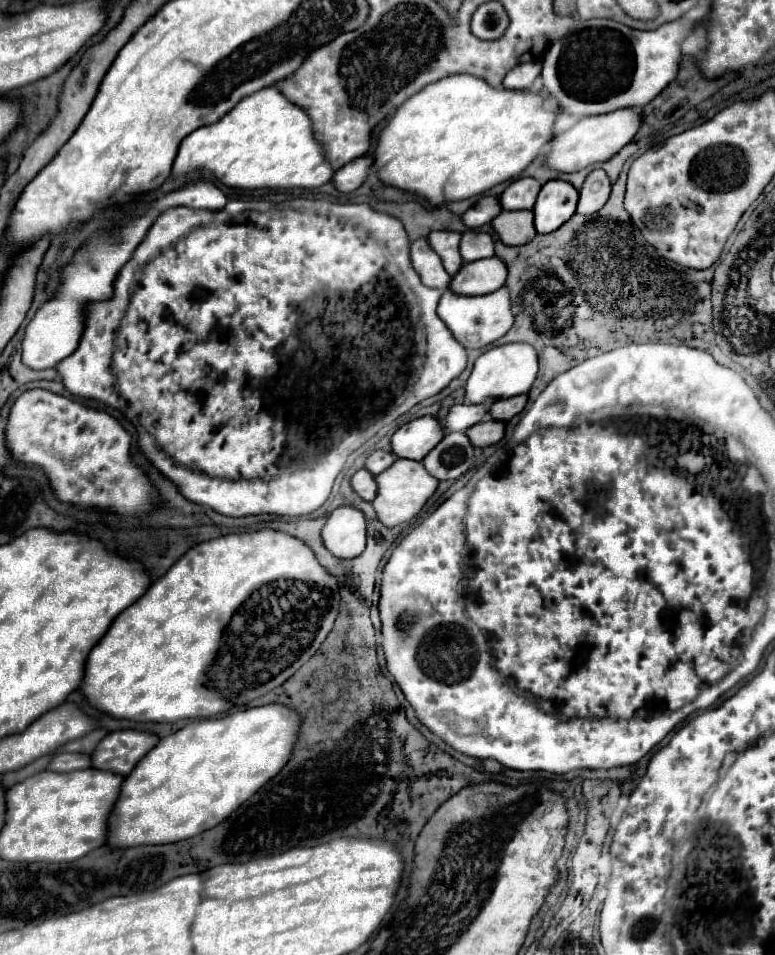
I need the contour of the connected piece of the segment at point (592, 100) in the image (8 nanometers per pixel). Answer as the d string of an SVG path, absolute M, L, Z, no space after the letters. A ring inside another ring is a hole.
M679 18L657 30L633 30L615 20L587 20L553 42L543 62L547 92L569 114L605 114L617 108L649 104L677 78L683 58L681 44L695 30L695 22Z

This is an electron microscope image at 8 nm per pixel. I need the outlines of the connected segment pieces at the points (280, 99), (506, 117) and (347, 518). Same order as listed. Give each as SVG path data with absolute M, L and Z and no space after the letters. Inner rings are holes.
M277 86L263 88L245 100L241 100L231 112L227 112L217 124L201 126L191 132L179 146L179 154L173 164L173 174L185 174L191 170L209 170L219 182L231 188L317 188L333 178L333 168L325 156L323 144L315 138L315 128L307 112L295 106Z
M453 74L439 82L427 84L421 92L405 100L381 130L373 152L373 170L385 184L413 190L425 196L433 206L447 200L465 200L477 196L505 180L519 176L555 136L555 118L559 110L547 110L539 92L493 88L489 82L469 74Z
M339 506L323 528L323 542L337 558L355 558L365 550L365 534L365 514L355 506Z

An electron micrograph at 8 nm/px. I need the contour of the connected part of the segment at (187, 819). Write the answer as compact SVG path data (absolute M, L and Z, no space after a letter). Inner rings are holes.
M265 704L265 706L257 706L257 708L247 708L235 714L227 714L221 718L209 718L209 720L193 720L189 722L185 728L181 728L179 732L161 738L159 744L149 750L149 756L145 756L141 760L141 764L135 766L135 770L125 776L125 782L121 786L121 796L113 808L113 814L109 818L109 846L119 846L119 848L129 848L129 846L141 846L141 844L169 844L169 842L179 842L185 838L191 838L195 834L201 834L203 830L209 830L213 826L217 826L219 822L223 822L235 808L239 808L245 800L249 800L249 796L253 796L259 788L263 788L273 776L277 776L277 772L281 772L281 768L287 764L289 756L293 754L293 744L297 744L297 712L293 712L293 708L285 708L285 704Z

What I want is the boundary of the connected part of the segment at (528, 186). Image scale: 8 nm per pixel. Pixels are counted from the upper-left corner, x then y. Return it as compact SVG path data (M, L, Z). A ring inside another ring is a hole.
M519 178L501 194L503 210L533 210L541 184L535 178Z

